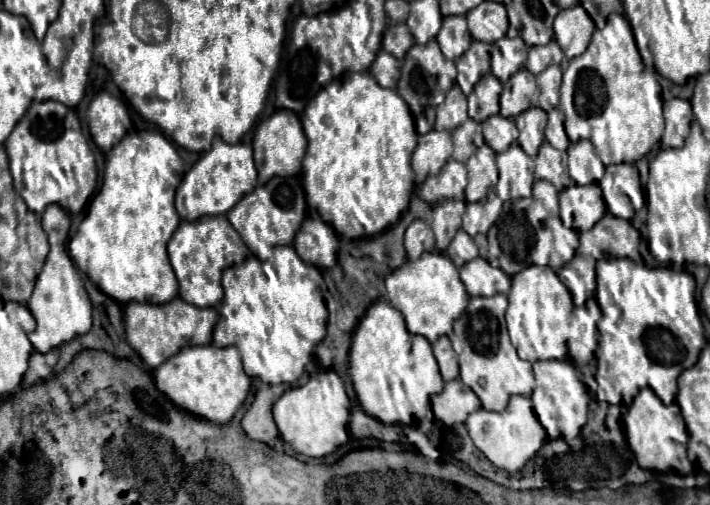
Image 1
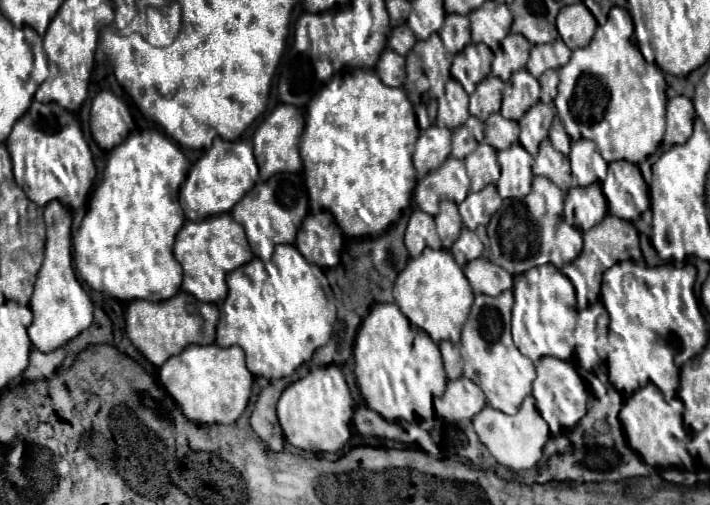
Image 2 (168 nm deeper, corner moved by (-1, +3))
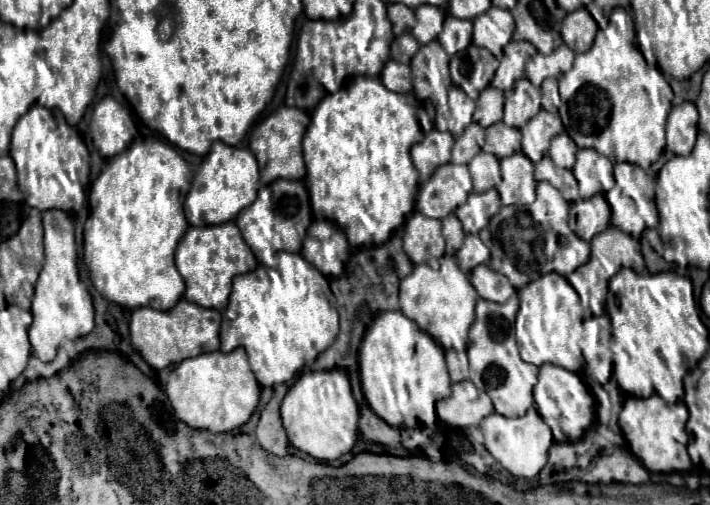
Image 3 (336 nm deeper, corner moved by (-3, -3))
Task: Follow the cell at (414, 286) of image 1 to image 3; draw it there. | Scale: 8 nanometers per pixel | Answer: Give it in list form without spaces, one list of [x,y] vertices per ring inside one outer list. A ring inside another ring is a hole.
[[[441,256],[439,270],[433,270],[427,264],[417,264],[413,272],[401,280],[399,304],[401,312],[423,332],[433,336],[433,340],[443,348],[453,348],[457,352],[463,352],[467,348],[467,332],[475,320],[477,292],[473,290],[465,272],[461,272],[461,268],[457,266],[453,256]]]

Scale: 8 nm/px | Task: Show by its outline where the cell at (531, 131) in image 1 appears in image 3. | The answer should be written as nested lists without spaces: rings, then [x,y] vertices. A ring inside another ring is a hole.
[[[541,110],[539,114],[535,114],[523,128],[521,128],[521,134],[523,134],[523,142],[521,142],[521,148],[523,148],[523,154],[531,160],[531,162],[539,162],[547,150],[549,150],[549,142],[553,136],[561,134],[563,132],[563,124],[561,124],[561,118],[557,114],[551,114],[547,110]]]

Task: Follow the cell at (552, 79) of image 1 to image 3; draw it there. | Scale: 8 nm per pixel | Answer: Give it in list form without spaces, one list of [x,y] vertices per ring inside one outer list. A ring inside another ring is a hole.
[[[547,78],[541,85],[541,91],[542,108],[550,112],[556,112],[561,105],[558,80],[555,80],[555,78]]]

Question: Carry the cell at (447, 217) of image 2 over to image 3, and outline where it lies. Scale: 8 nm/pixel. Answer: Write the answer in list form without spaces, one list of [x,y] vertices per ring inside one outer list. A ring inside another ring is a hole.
[[[449,214],[449,218],[443,220],[443,238],[447,242],[447,254],[453,256],[459,248],[461,248],[461,242],[465,238],[465,232],[463,232],[463,226],[459,222],[459,218],[455,214]]]

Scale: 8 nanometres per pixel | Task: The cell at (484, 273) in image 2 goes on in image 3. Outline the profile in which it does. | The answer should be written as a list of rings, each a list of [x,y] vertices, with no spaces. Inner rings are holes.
[[[487,264],[475,266],[471,270],[471,284],[481,298],[491,302],[507,302],[515,294],[515,288],[507,280],[507,276],[491,270]]]

